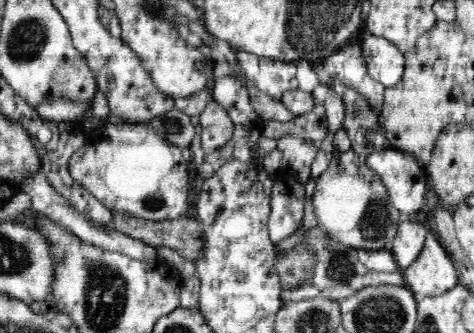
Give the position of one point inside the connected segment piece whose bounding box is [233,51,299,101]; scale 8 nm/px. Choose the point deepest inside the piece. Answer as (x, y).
(274, 78)

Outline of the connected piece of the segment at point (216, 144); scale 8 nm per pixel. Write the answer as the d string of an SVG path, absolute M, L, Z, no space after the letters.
M210 101L199 114L202 127L201 147L205 154L214 153L233 136L235 129L230 115L216 101Z

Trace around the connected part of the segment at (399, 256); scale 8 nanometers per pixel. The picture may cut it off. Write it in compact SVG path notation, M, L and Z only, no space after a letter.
M407 217L400 221L390 250L400 271L418 258L428 232L422 223L412 222Z

